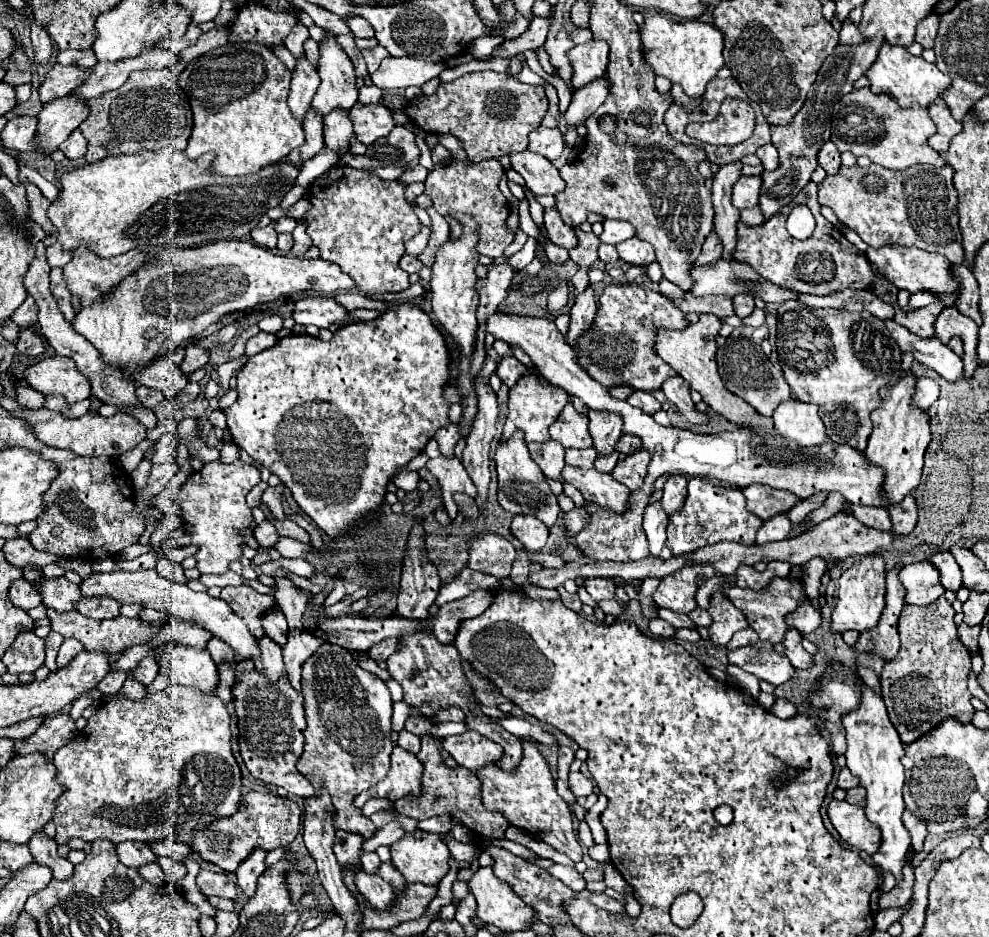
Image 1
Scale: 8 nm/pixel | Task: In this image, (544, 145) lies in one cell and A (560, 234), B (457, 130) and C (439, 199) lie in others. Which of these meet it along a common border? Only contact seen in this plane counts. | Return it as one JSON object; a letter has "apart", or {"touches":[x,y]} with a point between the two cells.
{"A":"apart","B":{"touches":[529,134]},"C":"apart"}

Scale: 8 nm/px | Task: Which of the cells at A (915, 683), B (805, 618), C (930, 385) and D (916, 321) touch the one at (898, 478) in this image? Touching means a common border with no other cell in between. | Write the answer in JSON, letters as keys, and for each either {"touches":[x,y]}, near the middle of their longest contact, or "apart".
{"A":"apart","B":"apart","C":{"touches":[913,396]},"D":"apart"}

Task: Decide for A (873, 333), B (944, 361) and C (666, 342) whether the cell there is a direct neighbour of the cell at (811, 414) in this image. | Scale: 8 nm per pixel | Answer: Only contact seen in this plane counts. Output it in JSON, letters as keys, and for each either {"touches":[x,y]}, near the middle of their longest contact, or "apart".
{"A":{"touches":[818,413]},"B":"apart","C":{"touches":[773,424]}}

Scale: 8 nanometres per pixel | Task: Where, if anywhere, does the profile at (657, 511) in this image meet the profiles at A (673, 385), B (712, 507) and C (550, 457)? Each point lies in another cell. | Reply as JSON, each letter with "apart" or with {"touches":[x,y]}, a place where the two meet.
{"A":"apart","B":{"touches":[666,529]},"C":"apart"}

